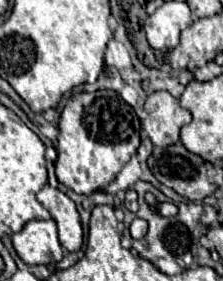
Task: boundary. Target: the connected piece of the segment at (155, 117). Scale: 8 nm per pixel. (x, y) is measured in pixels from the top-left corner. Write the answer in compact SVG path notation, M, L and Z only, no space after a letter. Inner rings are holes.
M169 92L149 94L145 110L149 116L143 122L143 128L155 146L175 144L181 126L191 122L191 112L187 112Z

